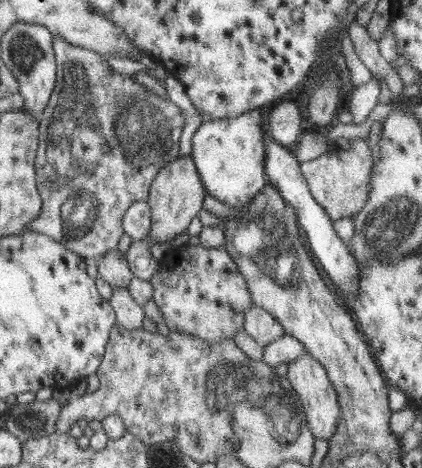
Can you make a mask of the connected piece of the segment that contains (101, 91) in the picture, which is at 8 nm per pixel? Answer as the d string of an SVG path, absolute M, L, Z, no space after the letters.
M54 36L52 39L56 56L56 86L52 91L52 97L49 105L45 106L44 113L40 120L40 147L36 154L36 183L39 185L39 193L43 201L43 210L31 223L26 226L23 232L39 232L43 235L52 236L53 239L64 243L71 251L84 255L85 259L91 262L97 262L103 258L108 251L121 247L121 235L125 235L124 215L129 208L137 201L148 202L148 196L151 194L152 182L156 176L165 167L171 163L181 159L181 137L183 137L183 129L185 129L185 115L181 113L181 109L169 98L162 98L144 85L136 82L136 79L126 77L117 72L117 67L113 67L113 63L109 63L109 58L99 55L97 51L90 50L86 47L79 47L76 44L69 43L68 40L61 36Z

